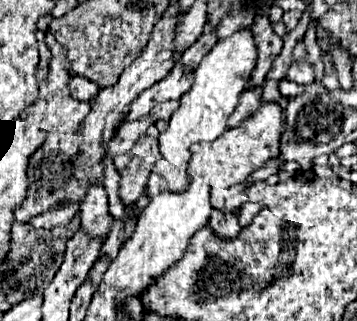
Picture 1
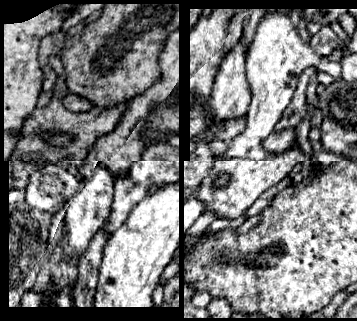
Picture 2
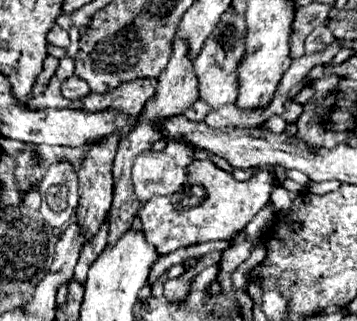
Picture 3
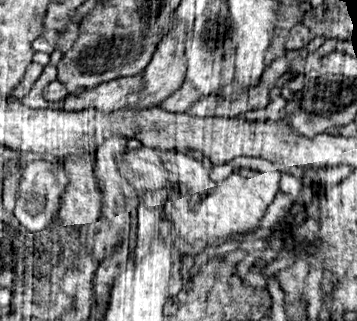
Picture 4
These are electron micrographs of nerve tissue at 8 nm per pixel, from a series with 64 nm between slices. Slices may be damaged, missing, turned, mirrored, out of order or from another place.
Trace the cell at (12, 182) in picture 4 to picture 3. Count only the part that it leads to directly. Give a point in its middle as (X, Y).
(33, 201)

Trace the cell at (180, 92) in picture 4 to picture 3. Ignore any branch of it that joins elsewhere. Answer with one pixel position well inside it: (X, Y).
(197, 112)

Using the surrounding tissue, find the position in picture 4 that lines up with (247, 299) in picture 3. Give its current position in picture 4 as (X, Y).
(267, 296)

